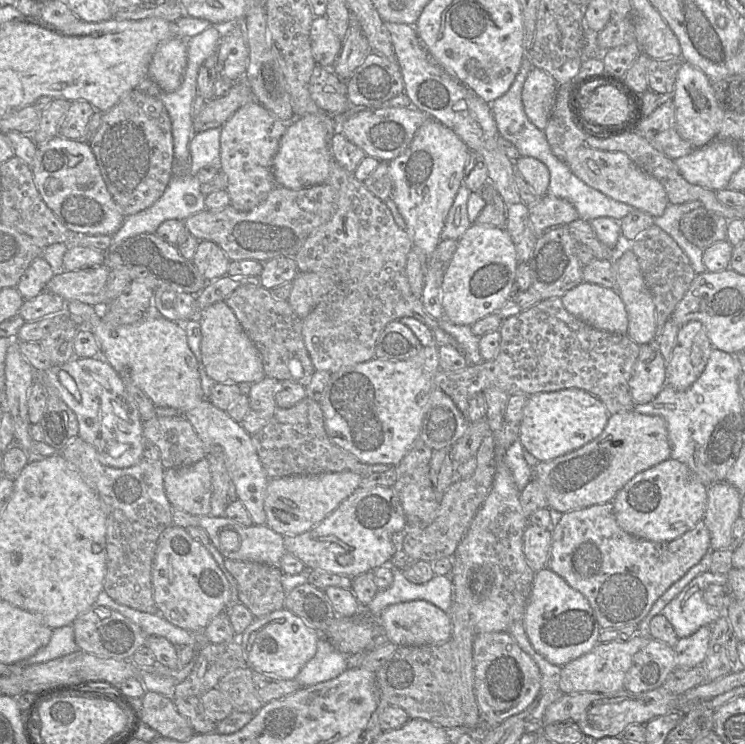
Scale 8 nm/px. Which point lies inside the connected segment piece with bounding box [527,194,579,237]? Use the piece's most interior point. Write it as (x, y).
(549, 211)

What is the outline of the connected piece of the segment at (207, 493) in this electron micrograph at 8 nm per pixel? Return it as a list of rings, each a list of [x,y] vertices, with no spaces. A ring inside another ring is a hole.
[[[207,458],[186,467],[165,469],[163,483],[173,507],[196,516],[210,515],[212,480]]]

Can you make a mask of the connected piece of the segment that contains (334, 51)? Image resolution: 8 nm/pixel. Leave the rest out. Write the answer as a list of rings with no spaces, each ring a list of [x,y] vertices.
[[[326,16],[314,17],[310,30],[312,55],[318,65],[330,68],[338,58],[343,41],[329,27]]]

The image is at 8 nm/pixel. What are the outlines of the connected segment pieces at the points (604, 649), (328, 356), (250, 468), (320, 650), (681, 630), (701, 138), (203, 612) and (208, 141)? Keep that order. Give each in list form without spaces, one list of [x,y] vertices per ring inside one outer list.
[[[636,634],[626,641],[612,640],[598,643],[590,652],[561,667],[560,689],[564,695],[590,693],[610,693],[624,689],[624,681],[633,656],[652,639],[648,635]]]
[[[333,158],[330,161],[329,176],[326,183],[332,186],[336,192],[337,210],[330,220],[328,220],[326,223],[322,224],[321,226],[312,231],[312,233],[307,237],[304,244],[294,257],[299,272],[313,272],[318,274],[325,280],[325,295],[321,298],[319,303],[314,307],[314,309],[309,313],[309,315],[302,320],[302,336],[304,344],[309,353],[315,371],[317,370],[334,373],[339,371],[343,367],[352,366],[357,363],[366,362],[375,358],[376,343],[381,332],[384,330],[388,323],[394,320],[399,320],[403,317],[413,317],[425,324],[432,331],[436,345],[449,345],[453,347],[458,347],[457,341],[450,334],[446,333],[439,327],[438,321],[432,318],[424,310],[421,299],[417,298],[411,292],[409,281],[406,275],[406,260],[413,244],[406,229],[401,229],[396,224],[390,210],[385,205],[384,201],[374,196],[365,187],[363,182],[357,180],[352,173],[349,173],[343,168],[341,168]]]
[[[203,399],[196,407],[183,412],[183,414],[205,445],[206,456],[214,446],[223,448],[226,467],[235,485],[238,499],[245,506],[253,524],[265,525],[264,499],[270,479],[260,462],[251,435],[240,423],[233,420],[226,411],[215,407],[208,399]]]
[[[321,635],[315,656],[306,663],[295,678],[301,687],[332,680],[349,668],[348,656],[350,655],[339,652],[326,636]]]
[[[704,572],[694,578],[660,614],[672,624],[679,638],[688,637],[700,627],[712,625],[725,614],[724,610],[708,605],[703,599],[703,593],[710,584],[726,586],[727,581],[727,574]]]
[[[683,62],[676,76],[672,100],[675,106],[676,130],[681,138],[691,143],[695,149],[716,139],[723,113],[715,98],[712,82],[701,70]]]
[[[171,525],[160,534],[152,562],[153,599],[162,615],[173,625],[201,632],[230,605],[230,583],[209,550],[181,526]]]
[[[221,127],[194,133],[189,144],[189,173],[196,176],[205,166],[220,167]]]

